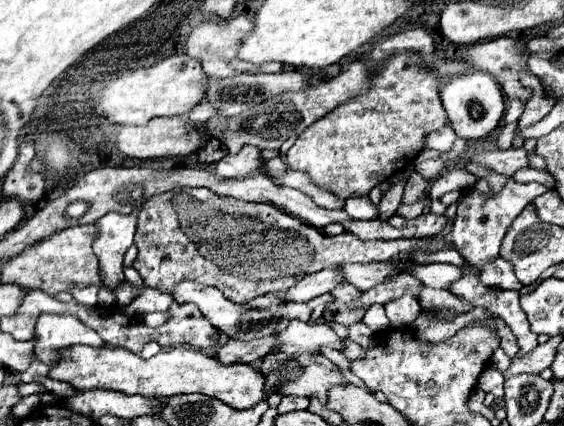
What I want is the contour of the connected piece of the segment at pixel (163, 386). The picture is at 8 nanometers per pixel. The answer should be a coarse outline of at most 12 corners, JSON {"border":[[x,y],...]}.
{"border":[[72,345],[50,377],[124,395],[202,393],[234,409],[264,399],[254,367],[186,345],[142,359]]}

